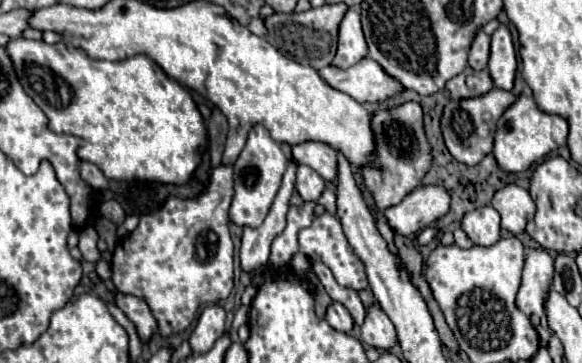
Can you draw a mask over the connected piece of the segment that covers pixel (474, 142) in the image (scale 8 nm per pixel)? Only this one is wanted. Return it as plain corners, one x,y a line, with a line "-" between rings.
493,88
481,98
469,98
469,100
459,100
459,102
449,100
441,118
441,130
443,130
443,138
451,156
467,166
475,166
477,162
481,162
493,150
493,132
495,132
495,124
499,116
515,100
517,96
513,92
505,92
499,88

